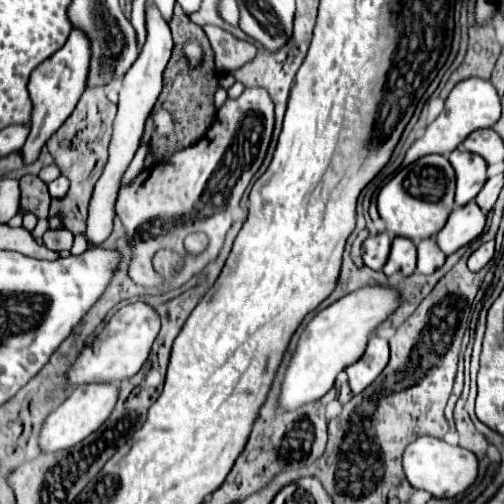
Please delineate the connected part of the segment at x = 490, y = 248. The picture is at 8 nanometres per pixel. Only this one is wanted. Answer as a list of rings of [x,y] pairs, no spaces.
[[[486,241],[468,257],[468,267],[472,271],[480,271],[492,259],[492,255],[494,255],[494,241]]]

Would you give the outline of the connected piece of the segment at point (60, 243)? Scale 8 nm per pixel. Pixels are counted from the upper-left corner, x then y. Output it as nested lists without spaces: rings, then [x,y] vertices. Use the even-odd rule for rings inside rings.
[[[48,229],[44,233],[44,245],[52,251],[62,251],[62,249],[70,249],[72,247],[72,241],[74,241],[74,235],[68,231],[68,229]]]

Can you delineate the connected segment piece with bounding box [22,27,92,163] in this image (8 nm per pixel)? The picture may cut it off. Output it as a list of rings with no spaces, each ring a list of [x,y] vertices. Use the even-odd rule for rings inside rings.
[[[74,27],[66,45],[60,51],[56,51],[52,57],[48,57],[42,65],[38,65],[38,69],[34,69],[34,73],[30,75],[28,93],[34,103],[34,111],[32,111],[32,129],[30,129],[30,135],[22,147],[22,159],[26,163],[36,161],[40,147],[50,139],[50,135],[74,111],[82,91],[86,89],[86,77],[90,71],[90,57],[92,57],[92,49],[90,49],[88,33]]]

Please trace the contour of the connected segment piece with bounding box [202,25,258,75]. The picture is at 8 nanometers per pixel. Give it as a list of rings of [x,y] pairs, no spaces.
[[[204,25],[202,29],[208,35],[210,45],[214,49],[216,71],[220,75],[232,73],[232,71],[240,69],[242,65],[246,65],[248,61],[252,61],[256,57],[256,53],[258,53],[258,49],[250,41],[236,39],[230,31],[226,31],[222,27]]]

